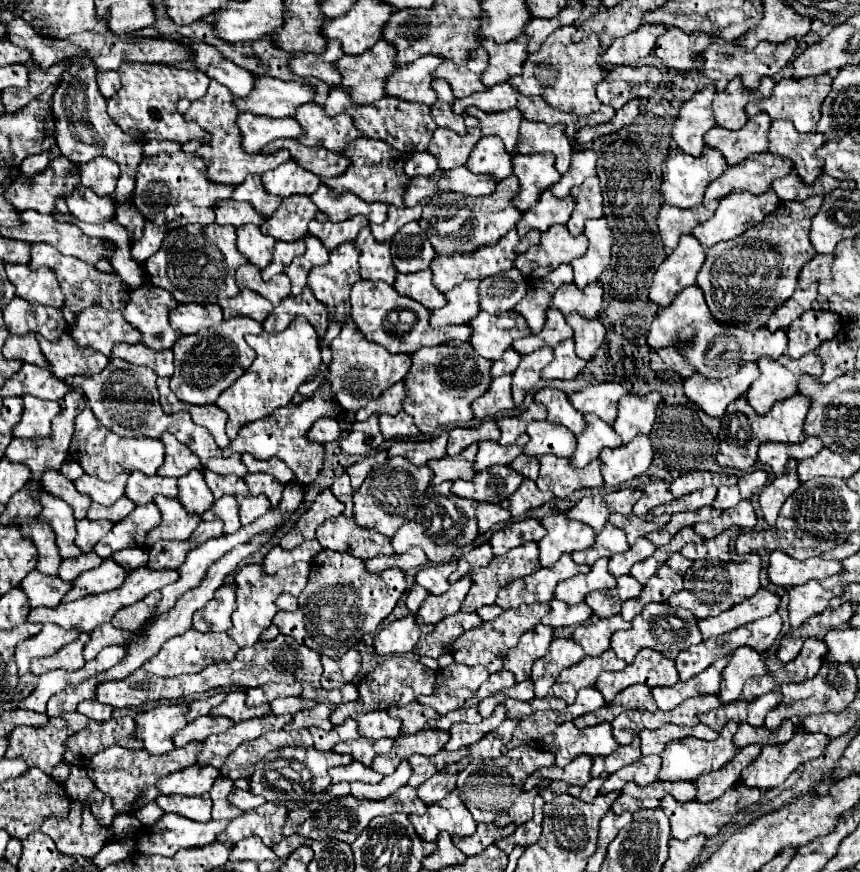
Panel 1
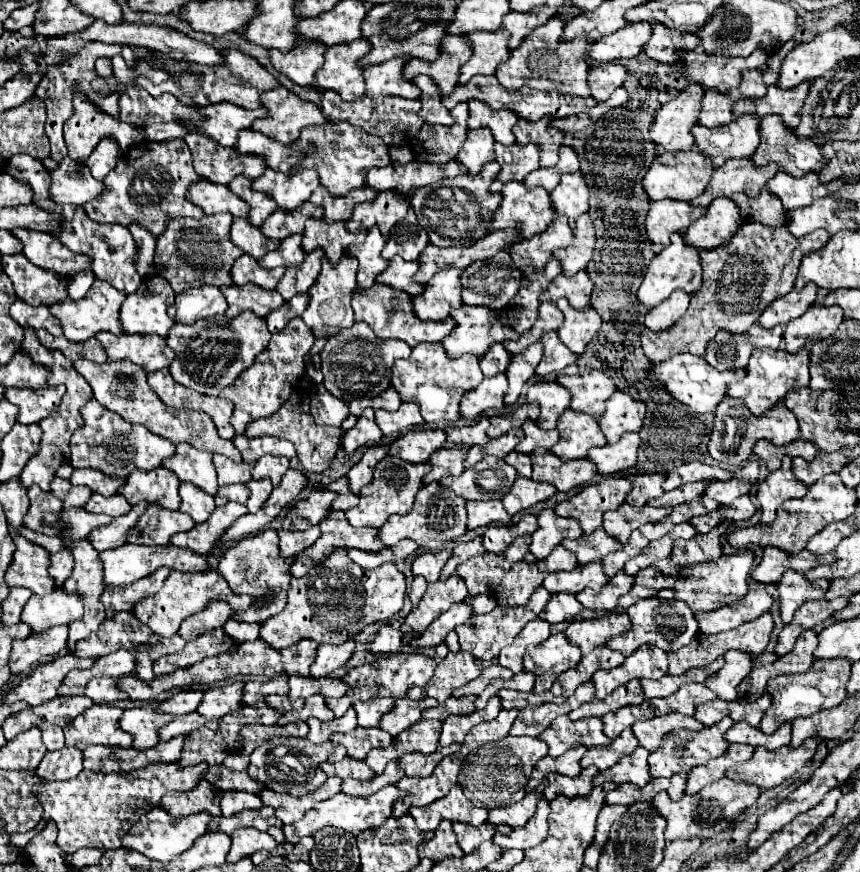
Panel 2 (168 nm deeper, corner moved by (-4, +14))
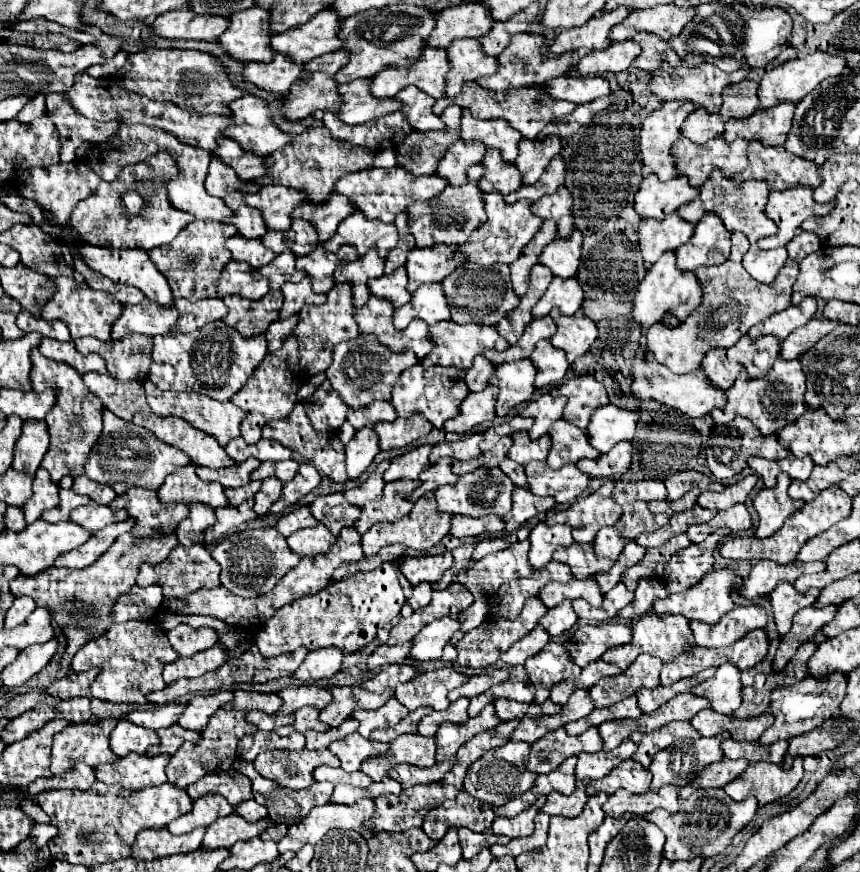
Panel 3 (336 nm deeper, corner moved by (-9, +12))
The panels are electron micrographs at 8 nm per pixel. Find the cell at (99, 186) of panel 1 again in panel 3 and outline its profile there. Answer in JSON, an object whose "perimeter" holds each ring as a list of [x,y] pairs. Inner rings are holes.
{"perimeter":[[[46,94],[46,114],[56,124],[60,134],[62,164],[74,161],[78,142],[90,140],[102,144],[102,140],[110,140],[110,136],[114,136],[122,124],[120,120],[114,120],[114,124],[94,124],[86,116],[78,116],[78,112],[66,104],[66,94]]]}

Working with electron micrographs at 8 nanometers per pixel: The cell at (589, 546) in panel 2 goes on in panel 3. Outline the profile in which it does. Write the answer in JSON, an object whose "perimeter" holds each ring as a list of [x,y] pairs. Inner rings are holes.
{"perimeter":[[[572,544],[568,548],[558,548],[554,560],[564,562],[572,568],[574,578],[586,578],[590,574],[608,572],[614,566],[614,560],[594,556],[594,544]]]}

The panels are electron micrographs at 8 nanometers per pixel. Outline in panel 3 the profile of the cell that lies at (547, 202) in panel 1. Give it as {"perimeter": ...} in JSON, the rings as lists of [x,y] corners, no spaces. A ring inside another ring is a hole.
{"perimeter":[[[492,192],[492,194],[484,194],[486,200],[486,214],[488,214],[488,222],[482,224],[464,246],[460,246],[458,254],[462,258],[466,258],[466,262],[478,264],[478,266],[490,266],[494,262],[506,262],[512,264],[522,248],[536,236],[538,228],[542,226],[542,218],[534,216],[534,212],[530,212],[530,202],[528,200],[518,200],[514,204],[506,204],[504,196],[500,192]]]}

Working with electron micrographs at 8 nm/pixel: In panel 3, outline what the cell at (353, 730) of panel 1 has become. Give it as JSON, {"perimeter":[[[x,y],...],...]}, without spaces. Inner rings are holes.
{"perimeter":[[[346,718],[338,728],[330,728],[328,736],[330,736],[330,740],[336,740],[336,738],[344,738],[356,730],[358,730],[358,722],[354,718]]]}

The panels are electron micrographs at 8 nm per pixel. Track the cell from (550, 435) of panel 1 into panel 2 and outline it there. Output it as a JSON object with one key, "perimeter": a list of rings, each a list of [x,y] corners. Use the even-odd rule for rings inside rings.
{"perimeter":[[[527,420],[521,426],[523,430],[523,440],[515,446],[515,452],[521,454],[531,454],[535,448],[551,448],[557,442],[557,430],[541,430],[535,426],[535,422]]]}

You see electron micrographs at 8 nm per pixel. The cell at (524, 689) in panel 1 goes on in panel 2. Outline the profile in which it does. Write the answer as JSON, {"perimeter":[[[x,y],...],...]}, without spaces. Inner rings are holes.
{"perimeter":[[[519,672],[519,674],[515,674],[511,680],[505,680],[501,686],[503,686],[503,688],[517,690],[517,692],[531,692],[531,690],[533,690],[533,682],[535,682],[533,674],[523,674],[523,672]]]}

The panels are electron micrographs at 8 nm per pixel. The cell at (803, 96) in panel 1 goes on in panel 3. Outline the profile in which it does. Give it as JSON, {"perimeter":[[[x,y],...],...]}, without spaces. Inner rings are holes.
{"perimeter":[[[776,104],[774,108],[756,110],[752,116],[736,120],[730,118],[726,122],[726,140],[732,140],[734,134],[746,138],[746,140],[762,140],[766,146],[780,146],[786,142],[786,136],[790,132],[790,124],[794,118],[796,104]]]}

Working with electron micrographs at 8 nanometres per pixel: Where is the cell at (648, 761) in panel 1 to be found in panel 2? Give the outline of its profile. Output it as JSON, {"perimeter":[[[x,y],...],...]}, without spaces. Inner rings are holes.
{"perimeter":[[[637,748],[633,754],[627,754],[625,758],[621,758],[615,766],[611,766],[609,770],[599,772],[593,778],[593,784],[599,786],[601,782],[615,782],[615,784],[623,784],[623,782],[631,782],[637,786],[645,786],[651,776],[649,776],[649,764],[647,764],[647,756],[649,752],[645,748]]]}

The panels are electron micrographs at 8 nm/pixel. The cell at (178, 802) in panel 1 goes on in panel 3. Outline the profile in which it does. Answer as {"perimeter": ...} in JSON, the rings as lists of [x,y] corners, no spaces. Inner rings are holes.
{"perimeter":[[[210,794],[210,796],[204,796],[202,800],[196,800],[194,808],[186,816],[172,820],[168,824],[168,830],[172,834],[186,834],[198,826],[210,826],[216,818],[228,816],[228,814],[232,814],[232,808],[226,802],[226,798],[218,796],[218,794],[214,794],[214,796]]]}

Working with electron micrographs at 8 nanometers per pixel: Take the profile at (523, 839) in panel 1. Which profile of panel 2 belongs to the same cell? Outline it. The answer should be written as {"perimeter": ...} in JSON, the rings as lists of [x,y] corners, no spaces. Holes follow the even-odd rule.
{"perimeter":[[[541,798],[539,806],[537,806],[537,812],[529,818],[529,822],[521,830],[513,830],[507,836],[495,834],[493,842],[499,844],[501,848],[519,848],[519,850],[527,850],[527,848],[537,846],[539,842],[545,840],[549,812],[551,812],[549,802],[545,798]]]}

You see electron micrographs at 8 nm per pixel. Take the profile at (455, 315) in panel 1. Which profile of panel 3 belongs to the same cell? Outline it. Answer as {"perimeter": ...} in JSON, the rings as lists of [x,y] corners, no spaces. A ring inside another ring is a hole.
{"perimeter":[[[422,284],[412,294],[412,300],[394,312],[394,326],[404,330],[414,318],[422,318],[428,324],[436,324],[440,320],[450,320],[450,304],[446,304],[446,294],[442,292],[442,284]]]}

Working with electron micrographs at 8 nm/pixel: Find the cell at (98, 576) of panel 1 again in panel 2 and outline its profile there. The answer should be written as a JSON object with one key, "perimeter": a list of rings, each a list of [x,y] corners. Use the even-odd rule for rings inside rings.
{"perimeter":[[[123,544],[119,548],[100,552],[99,558],[103,560],[103,566],[105,566],[105,582],[107,582],[107,585],[131,585],[137,582],[139,578],[145,578],[145,576],[153,574],[161,566],[167,566],[167,568],[177,570],[177,572],[193,572],[193,574],[209,572],[209,564],[207,564],[205,556],[201,556],[201,554],[197,554],[189,548],[177,548],[173,544],[169,544],[169,546],[151,546],[151,548],[149,546]]]}

